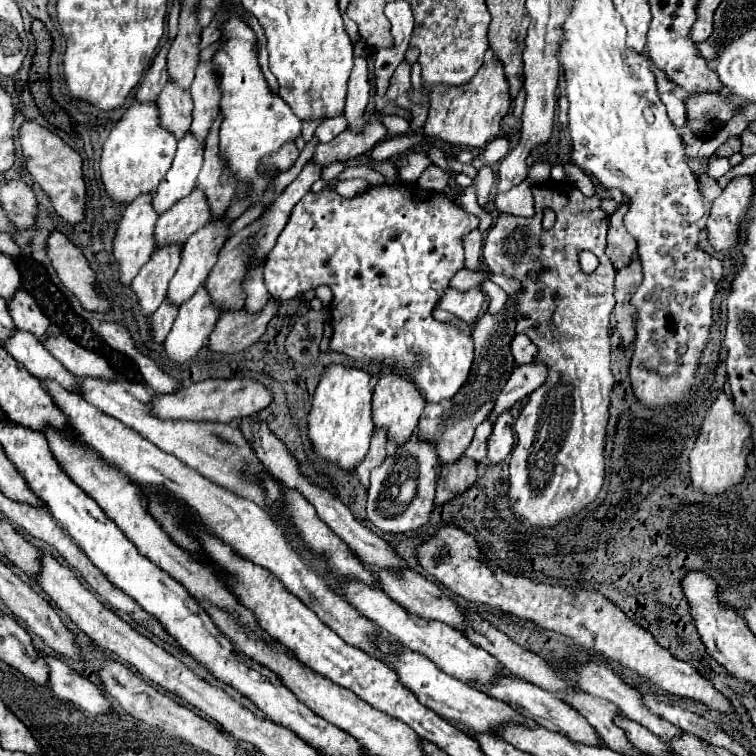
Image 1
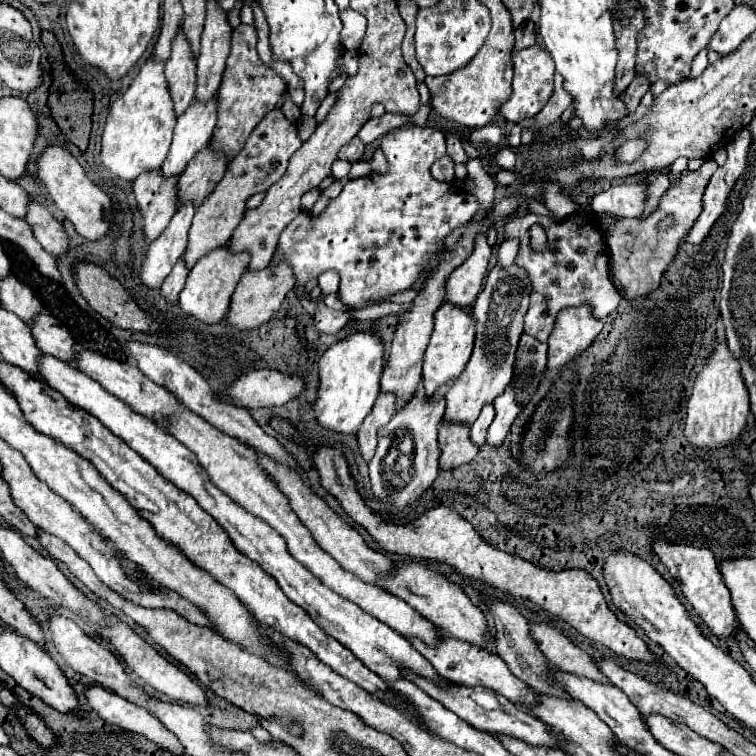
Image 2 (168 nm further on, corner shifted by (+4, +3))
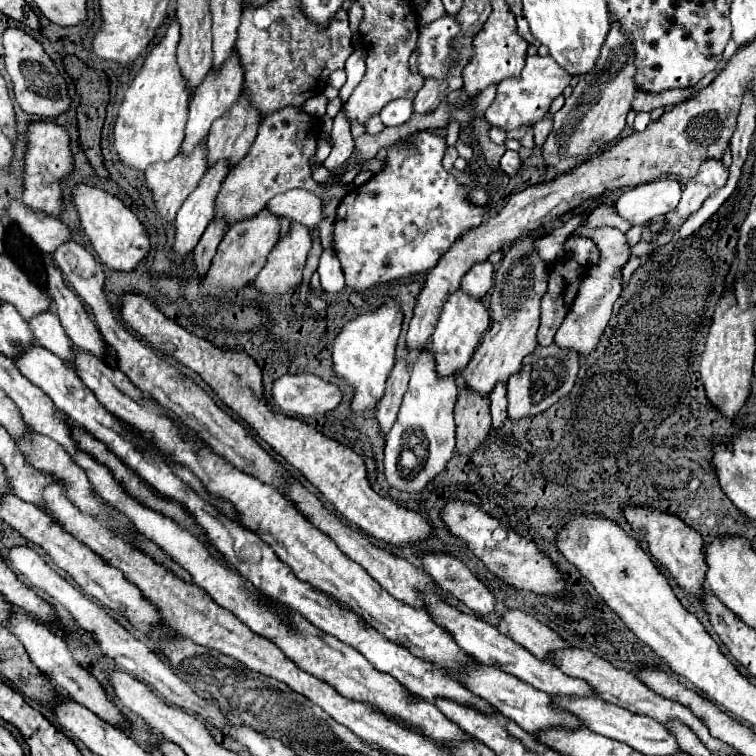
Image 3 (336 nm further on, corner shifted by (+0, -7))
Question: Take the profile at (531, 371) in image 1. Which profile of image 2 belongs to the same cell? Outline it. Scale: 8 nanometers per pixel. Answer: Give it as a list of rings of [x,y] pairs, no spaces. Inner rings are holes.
[[[584,308],[560,312],[552,336],[548,338],[548,364],[544,376],[556,376],[574,356],[582,354],[602,330],[602,322]]]

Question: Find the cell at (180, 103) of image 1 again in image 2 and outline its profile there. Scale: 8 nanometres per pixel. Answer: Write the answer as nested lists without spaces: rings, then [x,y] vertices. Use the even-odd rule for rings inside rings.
[[[178,32],[172,42],[170,60],[166,62],[166,70],[164,70],[176,116],[182,116],[194,100],[194,88],[196,88],[194,64],[196,62],[192,60],[192,54],[188,52],[188,42]]]

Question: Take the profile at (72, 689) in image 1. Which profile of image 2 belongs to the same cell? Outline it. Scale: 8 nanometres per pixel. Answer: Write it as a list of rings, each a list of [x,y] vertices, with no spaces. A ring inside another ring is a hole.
[[[88,684],[84,688],[84,696],[88,700],[88,706],[106,722],[116,724],[130,732],[144,734],[158,748],[166,748],[176,754],[182,752],[182,744],[176,740],[176,736],[172,736],[172,732],[168,732],[164,724],[156,716],[152,716],[146,708],[136,706],[98,684]]]

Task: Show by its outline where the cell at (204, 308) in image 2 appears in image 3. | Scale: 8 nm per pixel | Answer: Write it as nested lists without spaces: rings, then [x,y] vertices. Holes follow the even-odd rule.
[[[262,208],[254,216],[236,222],[228,228],[224,240],[218,246],[218,252],[212,260],[212,266],[208,270],[208,276],[204,280],[202,290],[208,294],[228,290],[228,288],[240,288],[256,278],[256,274],[264,268],[266,256],[270,254],[272,246],[276,246],[280,238],[280,218],[272,214],[268,208]]]

